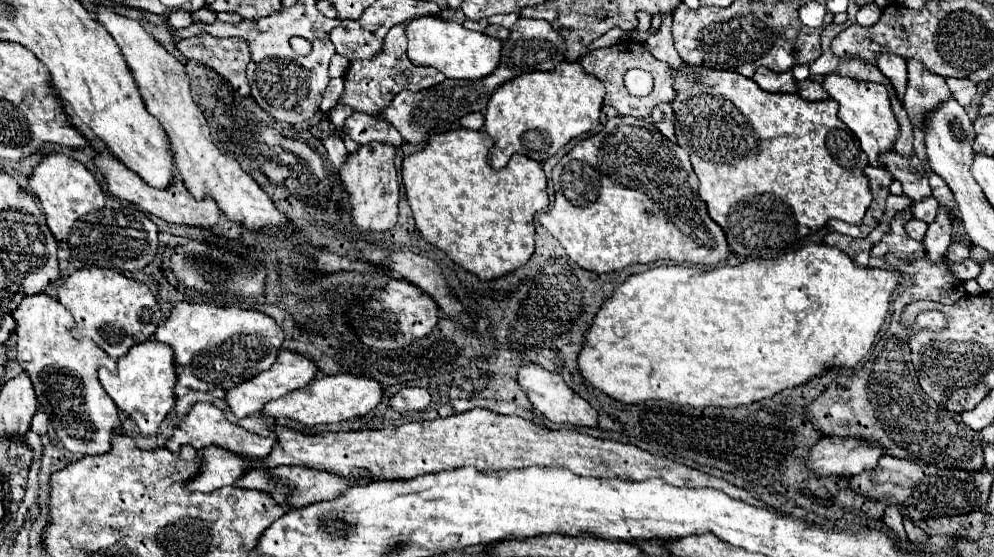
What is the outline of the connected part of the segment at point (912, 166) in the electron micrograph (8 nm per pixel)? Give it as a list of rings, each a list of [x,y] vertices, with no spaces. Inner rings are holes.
[[[891,152],[891,156],[887,156],[883,164],[887,164],[887,170],[893,174],[893,178],[903,184],[903,194],[913,202],[923,202],[931,196],[927,172],[915,154],[911,154],[911,158],[907,160],[897,152]]]

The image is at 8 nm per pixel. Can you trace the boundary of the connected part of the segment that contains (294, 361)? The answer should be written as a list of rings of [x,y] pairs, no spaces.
[[[283,350],[283,352],[279,352],[275,364],[269,370],[265,370],[265,372],[253,376],[253,378],[249,378],[249,380],[225,390],[225,402],[231,408],[231,412],[235,414],[235,418],[255,416],[255,414],[261,412],[263,404],[267,404],[269,400],[281,398],[291,390],[307,386],[315,378],[315,374],[317,374],[317,368],[315,368],[315,364],[311,360],[307,360],[307,358],[303,358],[303,356],[295,354],[295,352]]]

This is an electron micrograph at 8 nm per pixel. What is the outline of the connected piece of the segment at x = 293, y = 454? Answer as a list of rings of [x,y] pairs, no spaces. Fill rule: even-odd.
[[[473,408],[461,414],[431,422],[409,422],[385,430],[365,430],[365,432],[321,432],[317,436],[303,436],[301,432],[289,428],[277,428],[277,452],[271,452],[263,460],[245,460],[223,448],[203,448],[201,470],[185,482],[187,492],[213,492],[223,486],[233,484],[247,466],[307,466],[315,470],[327,470],[341,476],[349,476],[351,468],[367,468],[371,478],[407,480],[419,474],[435,474],[441,470],[457,470],[473,466],[477,470],[523,470],[529,466],[547,468],[567,468],[577,476],[593,478],[621,478],[621,480],[649,480],[661,478],[671,486],[687,488],[715,488],[729,494],[735,500],[747,502],[757,508],[775,512],[775,508],[753,498],[747,490],[729,484],[727,480],[715,478],[711,474],[687,468],[667,458],[653,456],[637,446],[621,444],[615,440],[601,440],[577,430],[567,428],[545,428],[537,426],[519,416],[503,416],[485,408]]]

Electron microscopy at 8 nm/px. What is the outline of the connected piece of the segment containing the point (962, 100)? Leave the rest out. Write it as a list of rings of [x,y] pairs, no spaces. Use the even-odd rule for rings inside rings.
[[[947,78],[947,84],[949,84],[949,88],[951,88],[953,98],[955,98],[963,108],[967,108],[967,106],[973,102],[973,98],[975,98],[975,94],[977,94],[977,86],[975,86],[971,80]]]

